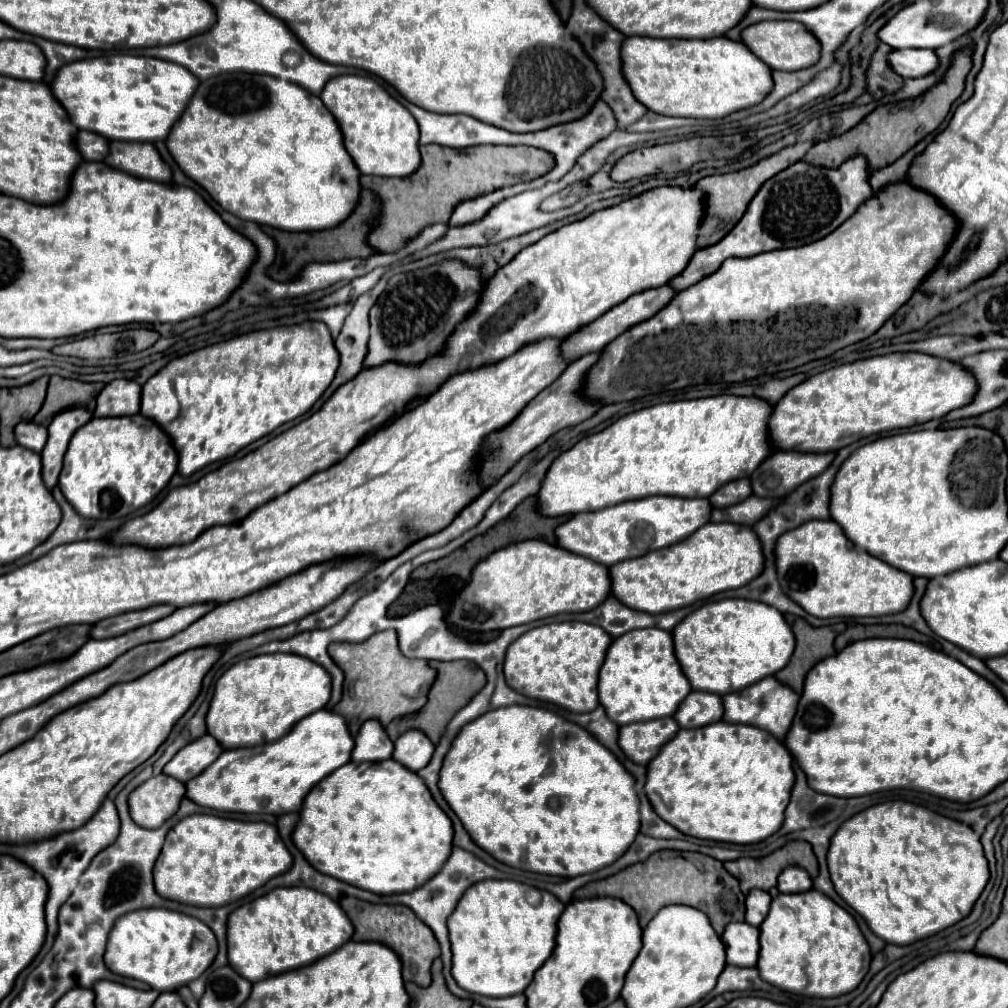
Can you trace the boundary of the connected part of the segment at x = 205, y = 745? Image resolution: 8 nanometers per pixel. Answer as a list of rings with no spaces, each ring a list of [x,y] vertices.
[[[203,735],[195,741],[191,741],[187,747],[183,747],[163,769],[163,773],[187,783],[189,779],[197,777],[201,771],[205,771],[219,755],[223,753],[223,747],[215,741],[211,735]]]

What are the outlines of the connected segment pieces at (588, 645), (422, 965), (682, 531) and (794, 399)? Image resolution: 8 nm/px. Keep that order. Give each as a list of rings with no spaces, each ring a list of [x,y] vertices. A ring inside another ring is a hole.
[[[581,621],[535,627],[507,649],[503,667],[507,685],[521,695],[555,703],[573,713],[589,713],[599,705],[597,675],[611,641],[611,635],[607,635],[601,627]]]
[[[345,897],[341,901],[341,907],[353,923],[353,929],[355,929],[353,941],[389,943],[387,947],[391,947],[403,963],[403,979],[405,981],[413,981],[421,987],[427,987],[431,983],[429,969],[431,969],[433,959],[439,957],[439,943],[435,941],[429,927],[425,923],[421,923],[409,907],[405,907],[405,905],[373,905],[373,903],[353,899],[353,897]],[[371,927],[375,927],[375,931],[371,931]]]
[[[653,495],[635,501],[625,501],[591,513],[577,513],[575,517],[559,525],[555,529],[555,535],[559,547],[611,567],[619,561],[633,559],[649,551],[657,551],[679,543],[681,539],[689,537],[711,519],[711,509],[713,507],[709,499]]]
[[[889,353],[839,365],[793,387],[775,403],[769,433],[781,451],[839,451],[873,433],[941,419],[975,399],[979,385],[959,363],[923,353]]]

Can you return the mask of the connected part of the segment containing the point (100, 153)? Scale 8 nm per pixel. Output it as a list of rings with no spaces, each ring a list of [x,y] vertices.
[[[79,131],[75,143],[85,161],[103,161],[107,157],[109,139],[103,139],[101,135],[95,135],[91,131]]]

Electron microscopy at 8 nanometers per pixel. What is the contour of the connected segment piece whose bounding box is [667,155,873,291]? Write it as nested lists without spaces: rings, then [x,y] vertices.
[[[863,155],[845,161],[837,169],[823,169],[799,161],[771,177],[751,199],[743,219],[733,227],[733,231],[719,243],[699,249],[691,257],[685,271],[679,273],[679,277],[673,277],[667,285],[671,285],[675,291],[683,291],[703,277],[715,273],[729,257],[753,257],[765,251],[801,247],[823,239],[841,223],[845,223],[851,213],[855,213],[869,197],[873,197],[873,191],[869,187],[867,161]]]

